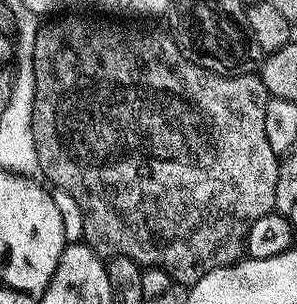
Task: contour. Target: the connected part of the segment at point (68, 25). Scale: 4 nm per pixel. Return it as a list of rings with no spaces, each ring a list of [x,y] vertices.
[[[66,16],[63,20],[54,20],[51,24],[46,24],[34,36],[34,45],[32,51],[34,53],[35,62],[35,98],[32,106],[31,120],[31,138],[34,144],[34,151],[38,159],[38,166],[43,177],[51,180],[54,188],[64,190],[68,194],[72,194],[72,198],[76,198],[76,206],[80,206],[80,214],[82,215],[82,240],[103,258],[111,256],[123,256],[124,258],[132,258],[137,264],[141,264],[148,268],[163,268],[170,276],[171,281],[178,286],[189,286],[200,282],[200,278],[204,278],[204,274],[208,274],[217,268],[227,268],[228,265],[235,263],[243,255],[244,245],[246,243],[246,235],[252,226],[252,222],[256,222],[260,218],[264,218],[269,212],[274,211],[274,198],[276,196],[276,178],[278,177],[279,157],[272,150],[272,146],[268,146],[268,134],[264,134],[264,110],[266,109],[266,101],[268,93],[261,75],[251,74],[249,76],[221,76],[212,70],[204,70],[200,66],[196,66],[196,62],[192,62],[186,55],[182,53],[176,46],[173,36],[169,31],[162,32],[145,32],[142,28],[129,28],[126,24],[113,24],[113,19],[102,18],[106,20],[89,20],[86,16]]]

